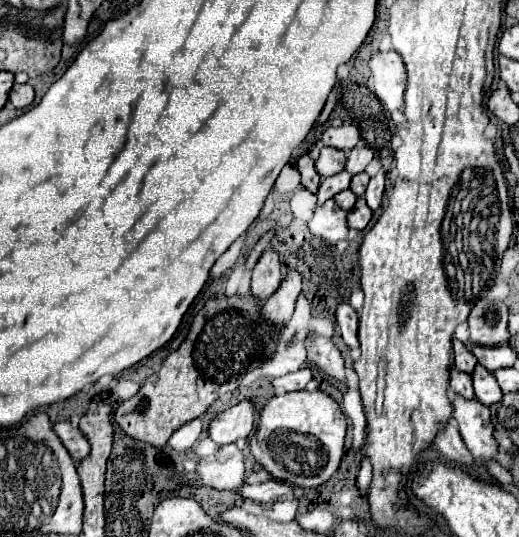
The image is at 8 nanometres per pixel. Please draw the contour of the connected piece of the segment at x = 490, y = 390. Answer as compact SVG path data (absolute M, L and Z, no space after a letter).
M476 365L472 371L472 381L474 381L474 395L484 403L484 405L492 405L496 401L500 401L502 391L496 385L496 379L492 377L490 371L486 371L482 365Z

